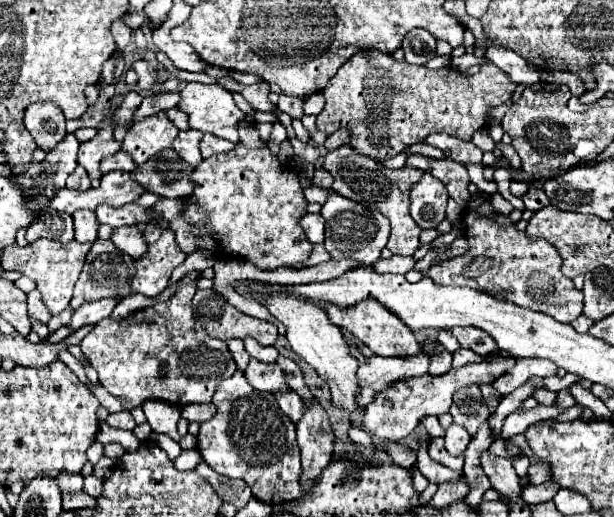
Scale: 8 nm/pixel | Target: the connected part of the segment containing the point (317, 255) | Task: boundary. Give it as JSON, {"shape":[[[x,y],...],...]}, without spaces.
{"shape":[[[323,243],[315,244],[313,249],[315,249],[315,251],[312,252],[308,261],[303,265],[295,265],[294,268],[301,269],[304,267],[313,267],[330,260],[330,255],[327,253]]]}

